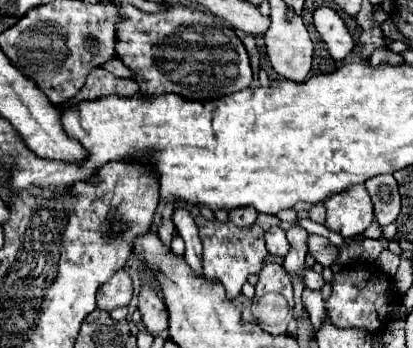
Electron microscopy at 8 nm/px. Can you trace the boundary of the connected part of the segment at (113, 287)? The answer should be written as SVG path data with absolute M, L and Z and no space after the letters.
M118 270L106 284L98 290L98 308L100 310L114 310L120 306L128 306L132 298L132 280L124 270Z

